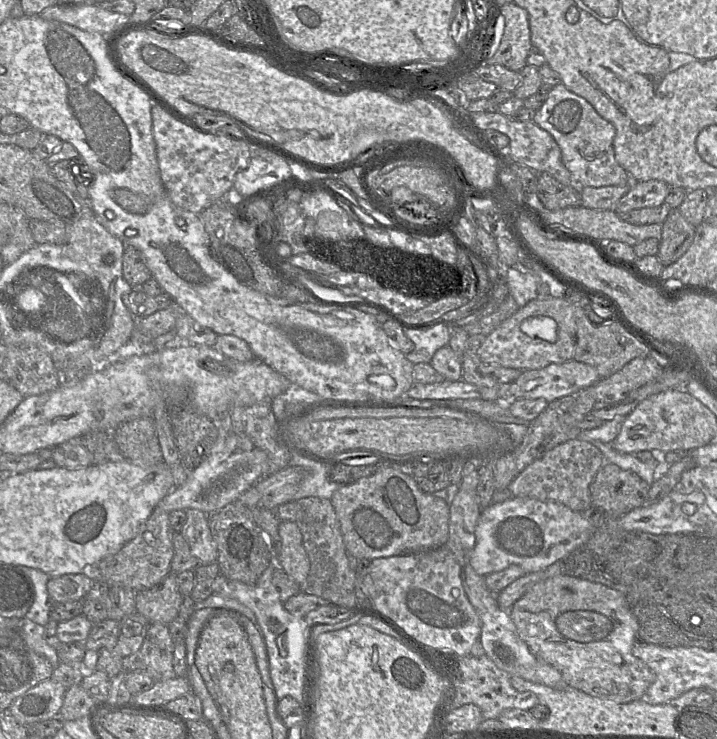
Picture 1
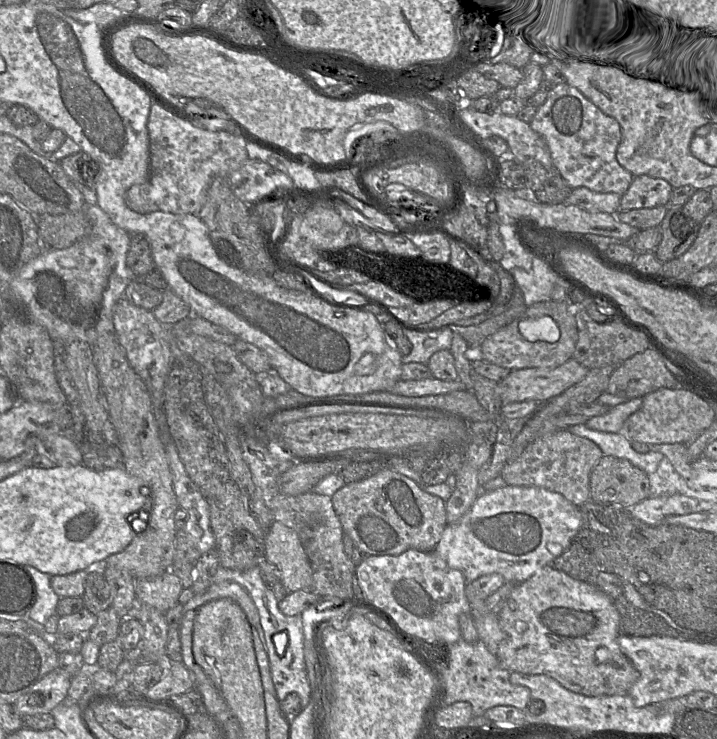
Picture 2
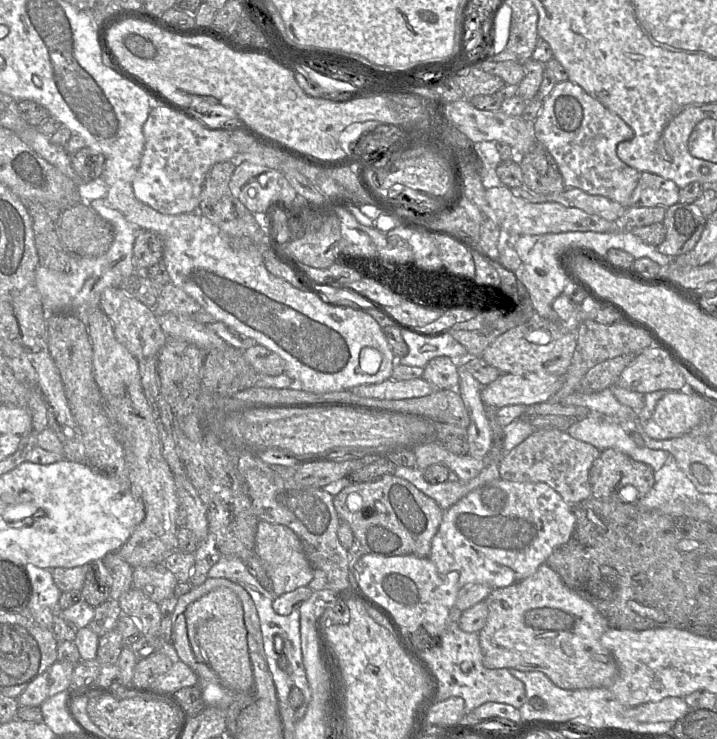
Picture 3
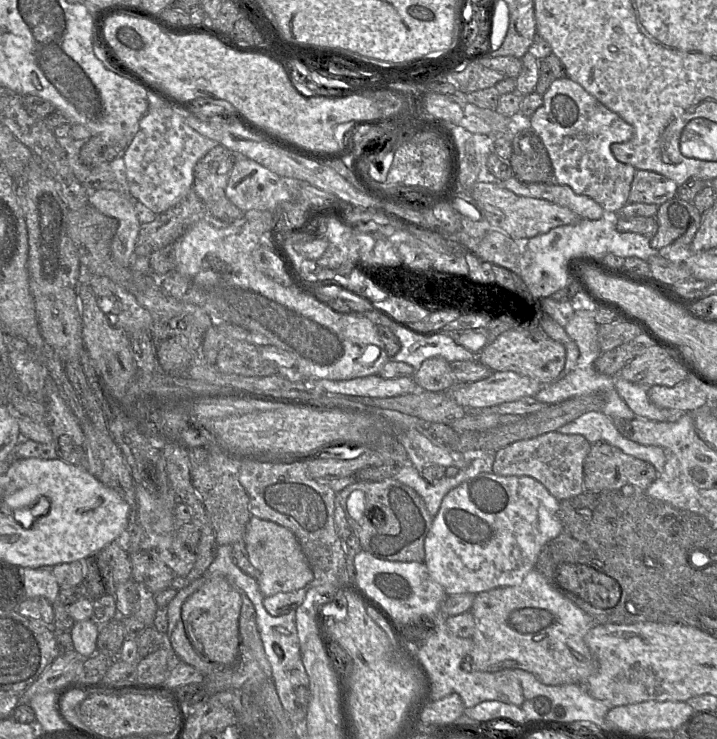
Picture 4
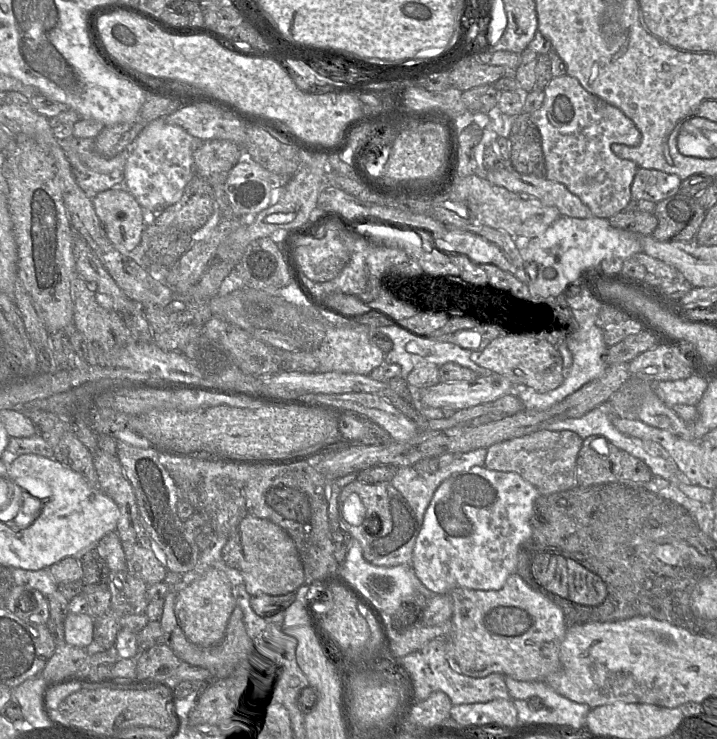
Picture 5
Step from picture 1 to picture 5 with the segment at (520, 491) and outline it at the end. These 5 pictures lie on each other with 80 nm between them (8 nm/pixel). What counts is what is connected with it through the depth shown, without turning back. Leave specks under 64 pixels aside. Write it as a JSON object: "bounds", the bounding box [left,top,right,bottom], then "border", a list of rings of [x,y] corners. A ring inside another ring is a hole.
{"bounds":[485,430,583,495],"border":[[[540,430],[522,437],[495,443],[487,448],[485,467],[515,472],[537,488],[540,495],[551,495],[577,487],[576,465],[583,439],[569,430]]]}

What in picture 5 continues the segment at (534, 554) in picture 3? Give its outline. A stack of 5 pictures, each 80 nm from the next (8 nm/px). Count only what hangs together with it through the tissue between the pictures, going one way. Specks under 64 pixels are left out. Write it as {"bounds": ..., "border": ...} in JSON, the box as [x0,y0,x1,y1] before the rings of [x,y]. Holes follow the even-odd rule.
{"bounds":[411,466,540,594],"border":[[[474,466],[466,471],[451,475],[436,489],[431,502],[425,511],[424,520],[415,543],[411,561],[411,566],[415,575],[433,594],[449,594],[452,590],[457,588],[470,588],[485,591],[502,588],[507,578],[516,572],[520,549],[532,535],[531,517],[534,514],[535,502],[539,497],[540,493],[537,488],[515,472],[502,472],[490,470],[485,466]]]}

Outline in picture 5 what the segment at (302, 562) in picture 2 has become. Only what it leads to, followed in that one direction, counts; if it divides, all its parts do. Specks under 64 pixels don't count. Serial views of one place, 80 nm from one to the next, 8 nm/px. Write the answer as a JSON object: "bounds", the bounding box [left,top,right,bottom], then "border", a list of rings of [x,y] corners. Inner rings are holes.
{"bounds":[238,513,305,596],"border":[[[248,513],[239,523],[238,531],[243,551],[240,572],[251,596],[295,592],[305,583],[304,569],[296,545],[280,526]]]}

